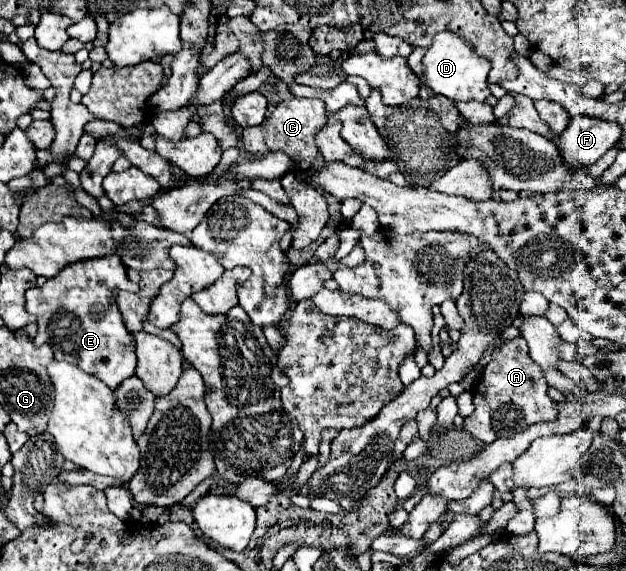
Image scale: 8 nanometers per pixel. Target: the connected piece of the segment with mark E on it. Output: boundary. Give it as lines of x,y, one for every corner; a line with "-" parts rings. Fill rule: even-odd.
116,255
70,263
42,287
28,289
26,311
34,315
38,323
34,345
40,347
42,343
48,343
54,351
54,359
80,367
112,389
118,387
120,381
134,375
136,369
134,337
126,329
114,301
116,291
122,289
138,291
138,285
128,279
126,267

